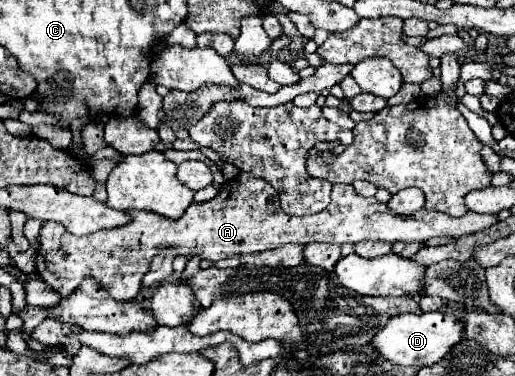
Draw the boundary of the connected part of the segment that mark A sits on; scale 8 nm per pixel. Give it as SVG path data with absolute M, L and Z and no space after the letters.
M241 172L233 184L225 184L217 198L203 204L191 204L185 214L177 220L159 216L147 210L131 210L133 220L125 226L101 230L89 236L73 236L63 224L45 222L39 236L39 278L63 298L71 296L83 278L95 278L101 282L115 300L133 300L139 294L141 280L147 274L151 260L163 248L177 248L179 254L201 256L209 262L221 258L257 254L265 250L275 250L283 244L309 244L309 242L329 242L345 244L359 240L383 240L383 242L425 242L435 236L461 238L467 234L481 232L493 226L499 218L497 214L477 214L467 212L461 218L451 218L443 212L425 210L411 216L393 214L387 204L377 202L377 198L361 198L353 186L337 184L333 186L331 204L311 216L287 216L279 206L277 190L269 182L259 180L247 172Z

